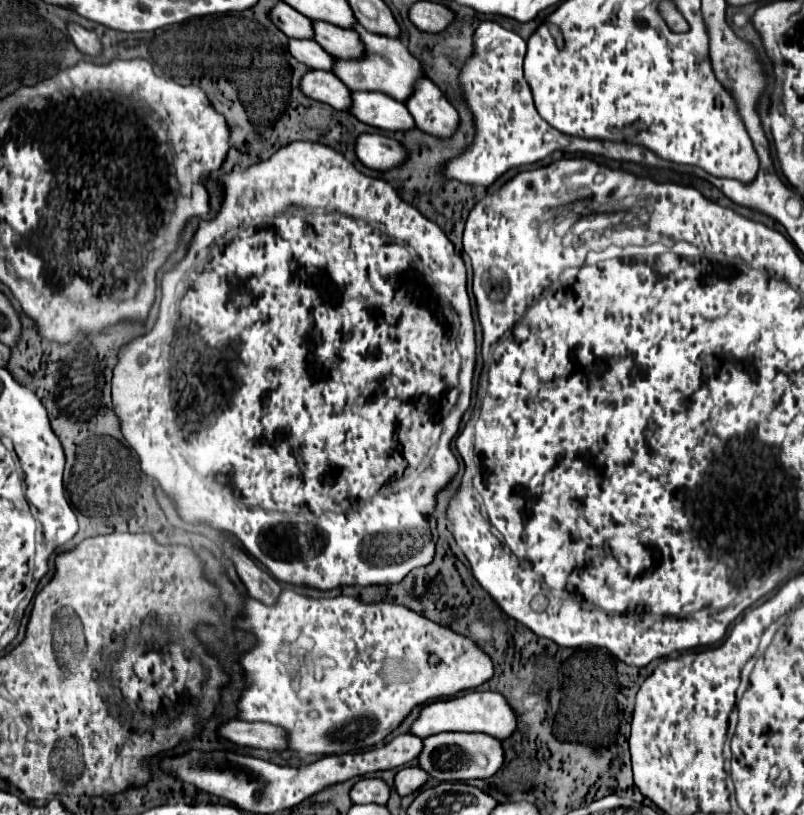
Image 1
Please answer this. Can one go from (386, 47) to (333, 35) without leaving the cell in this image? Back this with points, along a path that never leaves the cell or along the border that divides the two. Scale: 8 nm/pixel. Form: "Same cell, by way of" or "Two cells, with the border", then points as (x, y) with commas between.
Two cells, with the border (336, 59), (354, 60), (355, 58), (362, 57), (362, 40), (358, 37), (358, 34), (354, 31), (354, 29)

